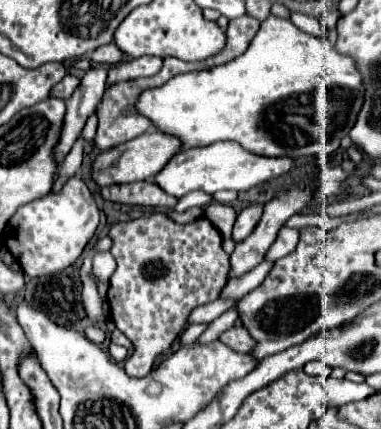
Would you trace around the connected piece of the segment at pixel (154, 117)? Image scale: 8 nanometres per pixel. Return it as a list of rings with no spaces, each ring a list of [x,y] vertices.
[[[269,16],[261,22],[257,36],[243,56],[209,70],[177,74],[159,88],[143,90],[135,102],[135,110],[145,116],[155,130],[179,138],[183,150],[229,140],[251,154],[289,156],[297,160],[305,156],[327,156],[339,148],[341,138],[347,136],[355,124],[363,104],[363,92],[353,58],[339,54],[327,40],[301,32],[289,20]]]

